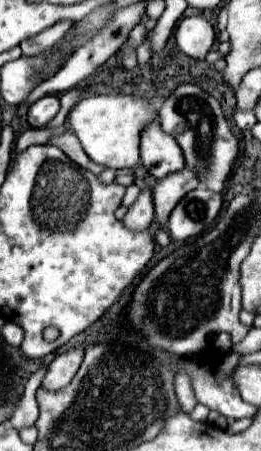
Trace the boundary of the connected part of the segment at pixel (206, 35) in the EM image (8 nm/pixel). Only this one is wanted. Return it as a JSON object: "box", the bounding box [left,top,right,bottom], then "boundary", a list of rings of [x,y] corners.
{"box":[175,16,215,60],"boundary":[[[185,16],[175,28],[175,42],[181,52],[189,54],[191,58],[205,60],[215,42],[215,30],[203,16]]]}

